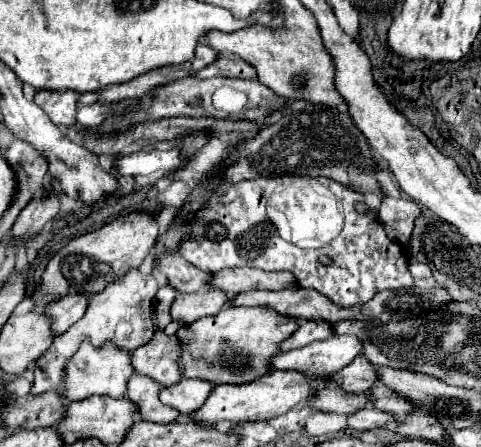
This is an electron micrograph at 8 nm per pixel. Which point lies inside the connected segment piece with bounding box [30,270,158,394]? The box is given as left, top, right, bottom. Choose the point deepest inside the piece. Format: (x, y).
(121, 314)

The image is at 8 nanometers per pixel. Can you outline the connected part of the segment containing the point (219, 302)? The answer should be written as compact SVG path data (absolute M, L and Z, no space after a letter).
M220 290L178 294L172 308L170 308L170 316L174 322L192 324L204 316L216 314L220 308L226 306L228 298L230 296L226 292L220 292Z

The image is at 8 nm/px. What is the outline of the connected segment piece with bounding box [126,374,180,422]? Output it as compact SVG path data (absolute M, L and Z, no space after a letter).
M134 374L128 380L126 398L138 406L138 414L142 420L150 422L150 420L164 420L164 418L178 418L180 416L180 412L176 412L174 408L170 408L158 400L160 390L162 390L162 386L154 384L154 380L148 376Z

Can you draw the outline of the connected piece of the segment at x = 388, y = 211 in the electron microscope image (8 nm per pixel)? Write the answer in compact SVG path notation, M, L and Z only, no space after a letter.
M384 198L378 210L378 218L388 232L388 238L406 244L408 236L412 234L414 220L420 216L420 212L420 204L410 198Z

